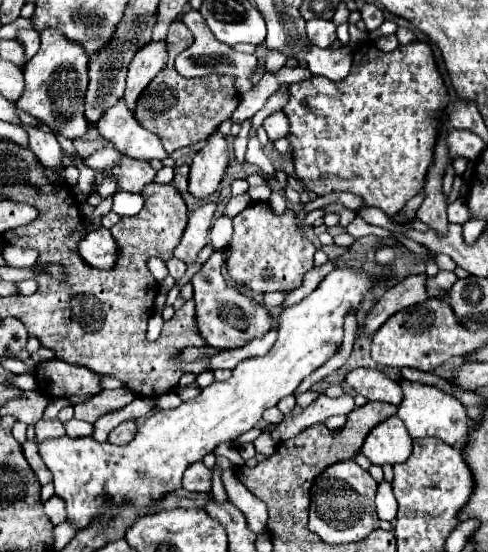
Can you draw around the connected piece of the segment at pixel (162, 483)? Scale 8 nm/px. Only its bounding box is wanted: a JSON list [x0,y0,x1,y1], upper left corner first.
[39,268,371,530]

